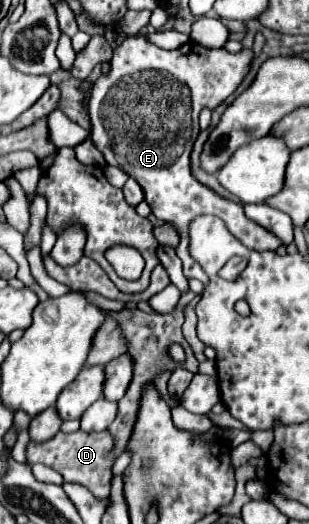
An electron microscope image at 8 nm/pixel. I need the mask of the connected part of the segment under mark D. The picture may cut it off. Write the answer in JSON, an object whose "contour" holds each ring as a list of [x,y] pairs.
{"contour":[[[77,430],[73,434],[65,434],[59,432],[57,436],[53,436],[47,442],[29,442],[27,444],[27,464],[45,464],[53,470],[57,470],[65,482],[77,482],[85,488],[89,488],[93,492],[95,498],[107,498],[111,492],[111,478],[113,478],[113,462],[115,456],[111,454],[115,446],[115,440],[111,436],[111,432],[83,432]]]}

